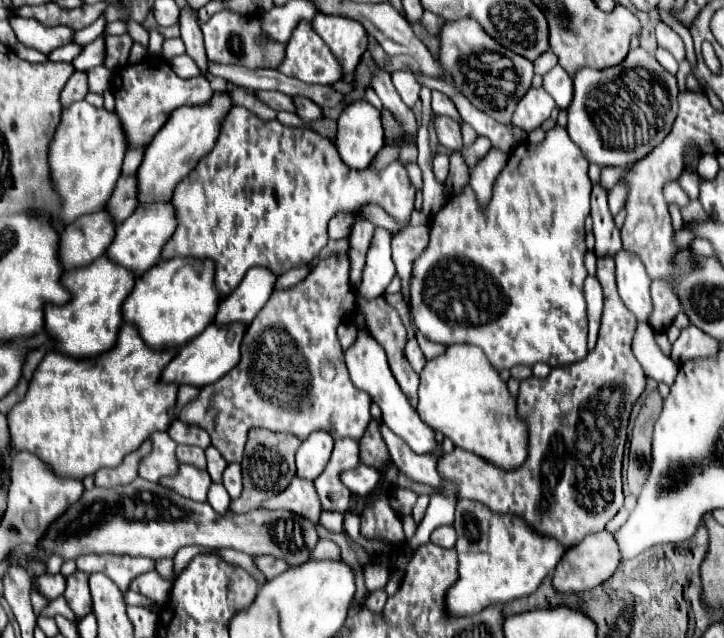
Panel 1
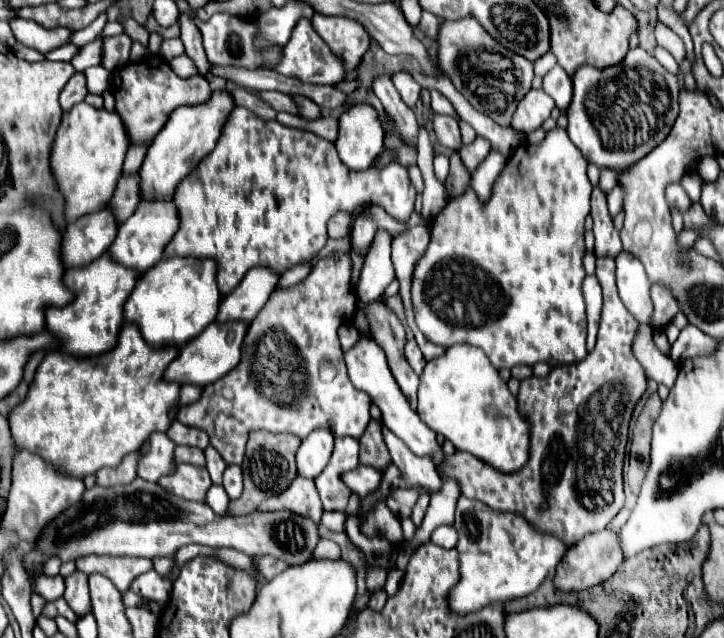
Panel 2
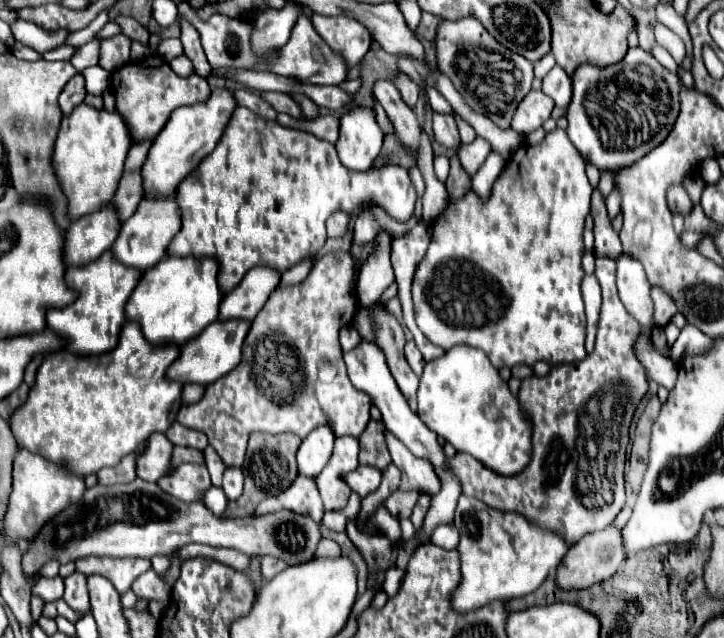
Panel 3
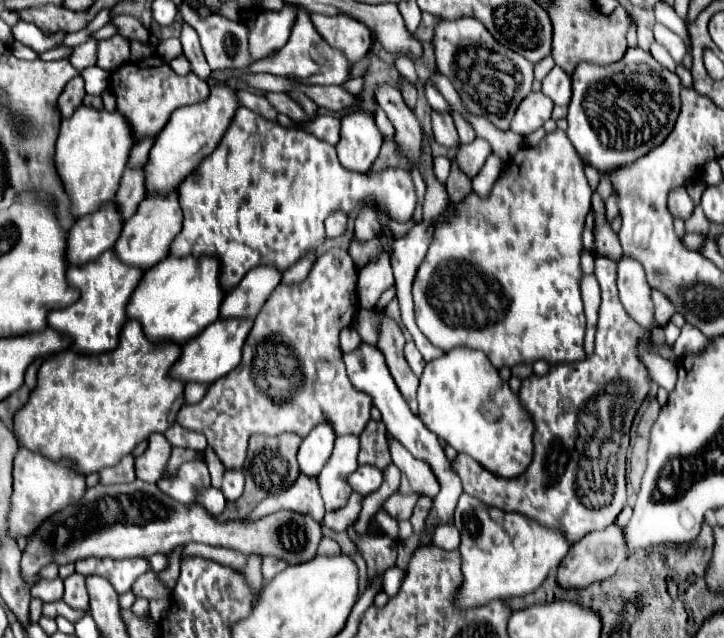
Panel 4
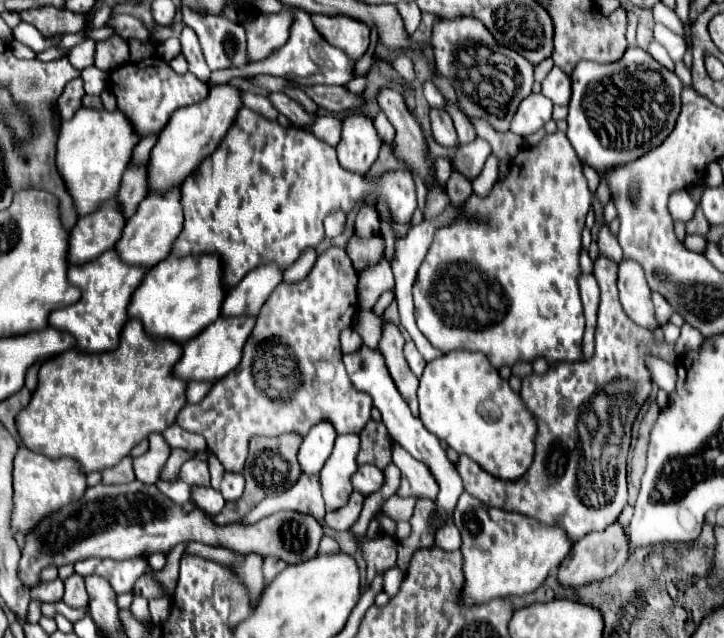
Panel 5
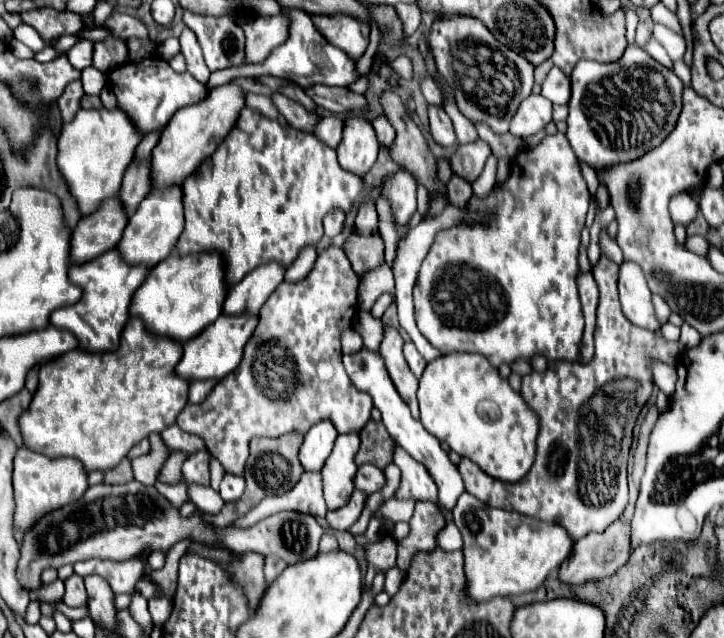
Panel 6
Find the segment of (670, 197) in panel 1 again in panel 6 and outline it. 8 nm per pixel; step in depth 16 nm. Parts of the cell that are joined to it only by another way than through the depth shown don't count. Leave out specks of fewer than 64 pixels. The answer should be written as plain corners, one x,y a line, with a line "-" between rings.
674,196
670,204
674,206
674,222
688,224
690,220
694,220
698,204
690,196

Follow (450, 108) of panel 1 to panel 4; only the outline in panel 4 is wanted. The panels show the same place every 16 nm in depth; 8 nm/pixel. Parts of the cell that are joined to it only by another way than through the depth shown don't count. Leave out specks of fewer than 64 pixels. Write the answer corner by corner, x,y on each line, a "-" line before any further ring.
426,84
424,86
424,94
426,94
426,98
428,98
428,104
432,106
432,110
436,110
436,112
450,112
450,104
446,102
446,98
434,88
434,86
430,86
430,84

